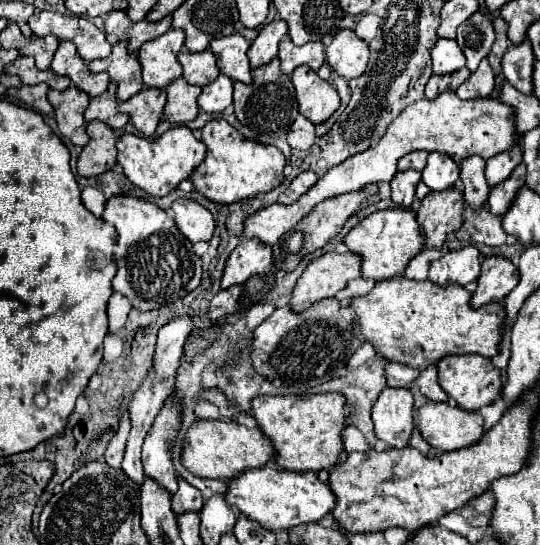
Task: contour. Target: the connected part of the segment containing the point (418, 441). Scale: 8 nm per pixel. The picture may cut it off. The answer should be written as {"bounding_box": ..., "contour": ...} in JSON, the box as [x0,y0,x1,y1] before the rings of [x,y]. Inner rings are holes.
{"bounding_box":[410,427,430,453],"contour":[[[414,427],[414,431],[412,431],[412,437],[410,437],[410,447],[414,447],[414,449],[418,449],[420,453],[430,453],[430,445],[424,441],[424,437],[422,437],[422,433],[418,431],[418,427]]]}

